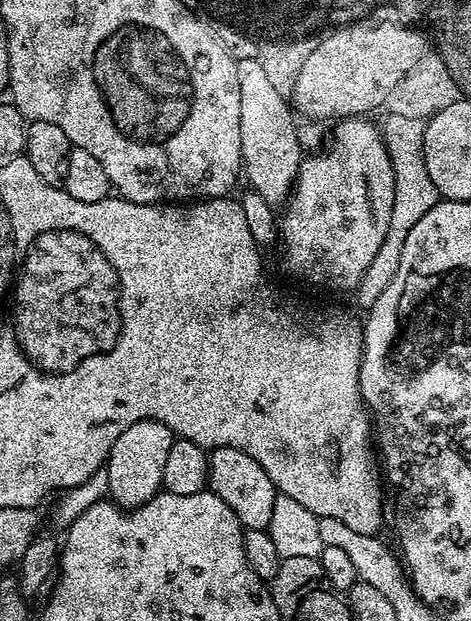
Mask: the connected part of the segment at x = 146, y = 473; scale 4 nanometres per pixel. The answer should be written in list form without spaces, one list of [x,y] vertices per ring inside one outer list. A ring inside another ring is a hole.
[[[139,421],[134,423],[134,427],[126,427],[126,431],[114,439],[114,447],[110,447],[108,452],[107,496],[120,508],[131,511],[139,509],[161,492],[164,484],[162,470],[166,468],[166,458],[170,456],[173,440],[172,429],[157,421]]]

